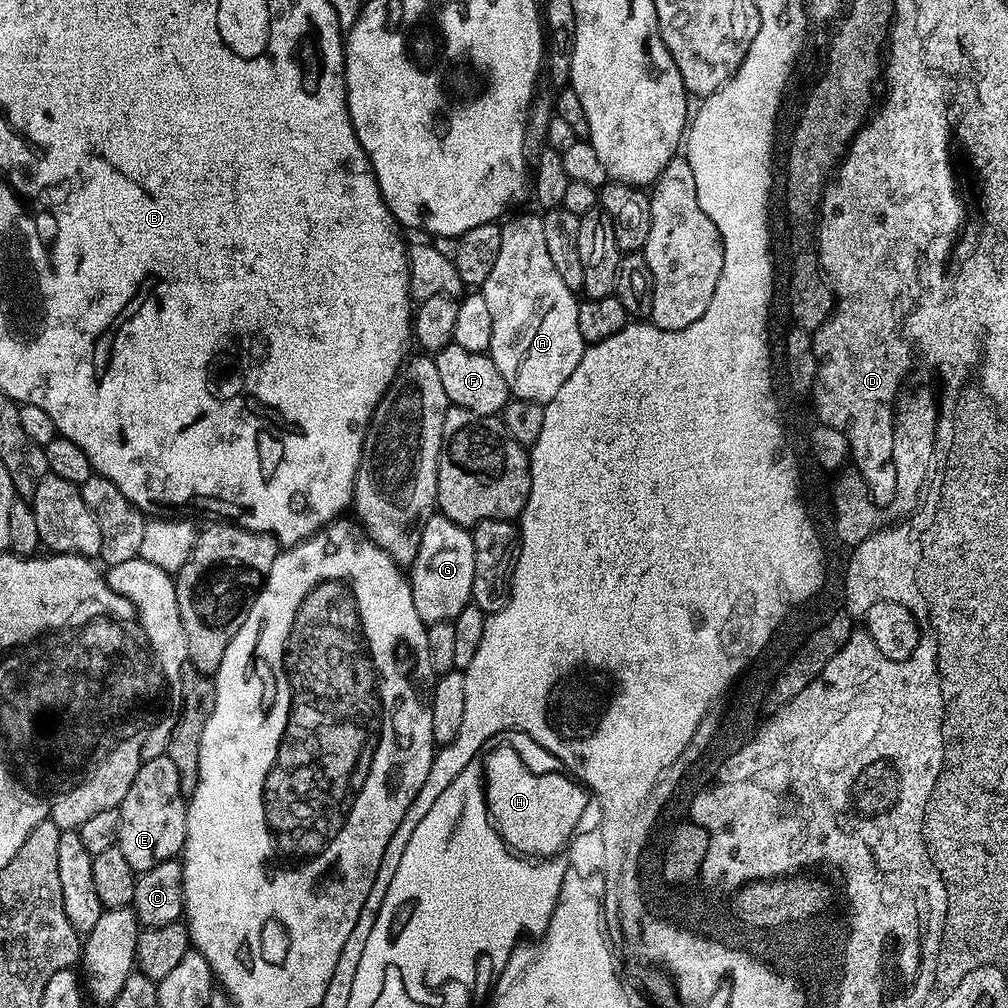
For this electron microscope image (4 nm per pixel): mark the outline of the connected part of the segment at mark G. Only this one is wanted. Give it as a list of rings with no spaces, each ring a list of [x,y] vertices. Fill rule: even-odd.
[[[434,514],[426,523],[418,542],[418,554],[410,566],[410,583],[414,610],[418,610],[418,618],[429,626],[434,623],[446,623],[456,619],[468,604],[472,603],[472,587],[474,586],[474,542],[471,531],[463,524],[456,524],[442,514]]]

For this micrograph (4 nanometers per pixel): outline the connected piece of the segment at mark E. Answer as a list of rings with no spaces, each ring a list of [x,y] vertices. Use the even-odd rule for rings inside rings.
[[[167,754],[145,759],[138,774],[134,774],[134,783],[120,803],[116,839],[116,847],[122,850],[133,872],[145,872],[183,853],[188,833],[188,805],[186,792],[180,789],[180,784],[182,777],[178,774],[178,766],[170,762]]]

